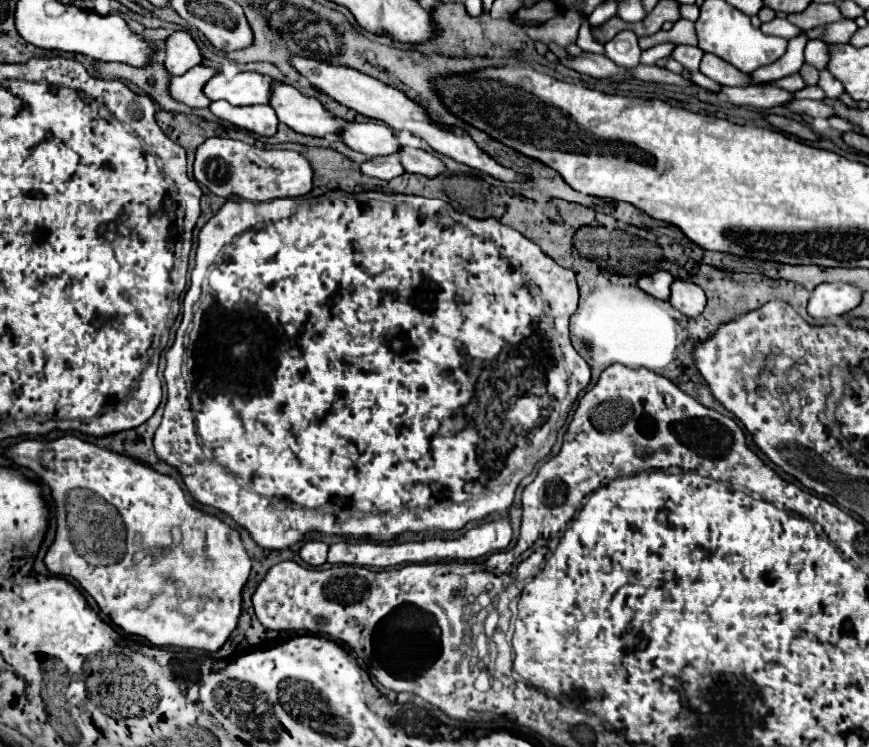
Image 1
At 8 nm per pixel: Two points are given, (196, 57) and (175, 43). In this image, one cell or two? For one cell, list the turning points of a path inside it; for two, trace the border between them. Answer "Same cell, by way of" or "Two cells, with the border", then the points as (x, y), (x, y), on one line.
Same cell, by way of (183, 52)

